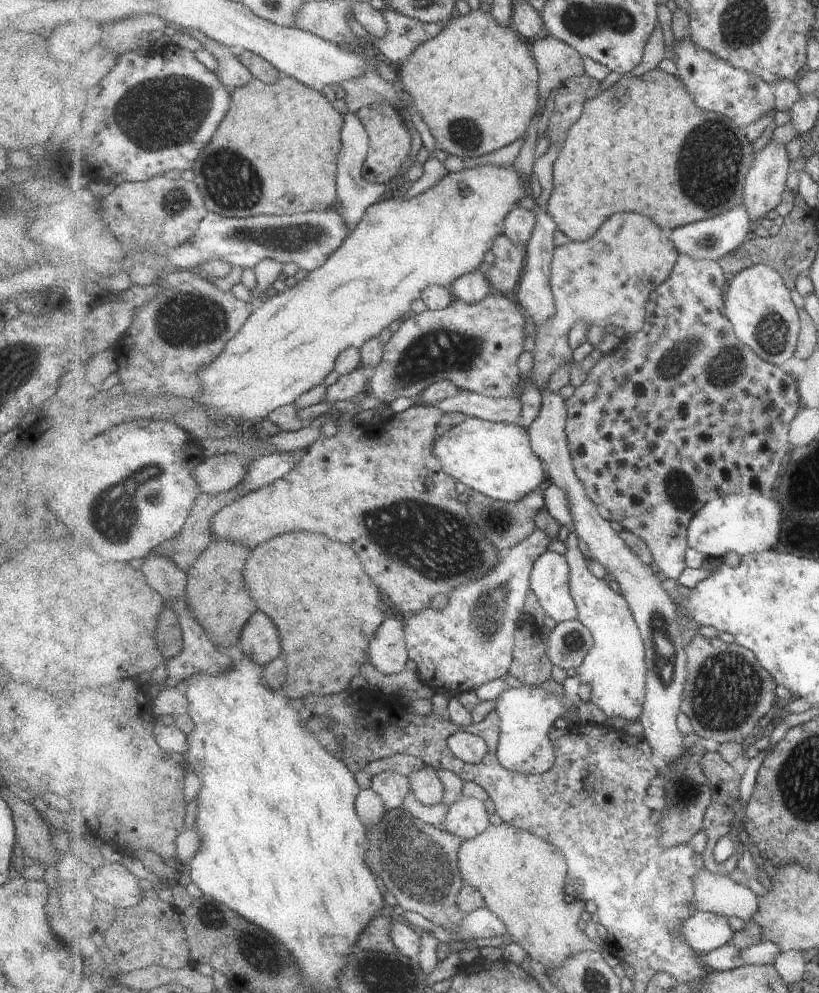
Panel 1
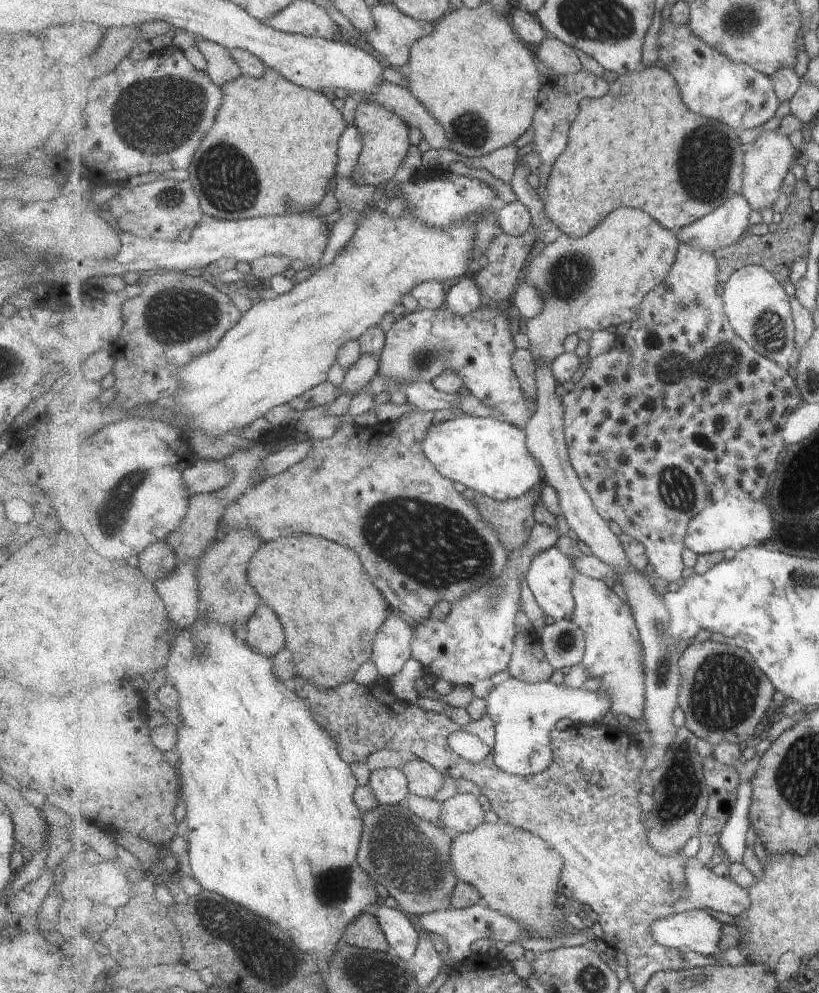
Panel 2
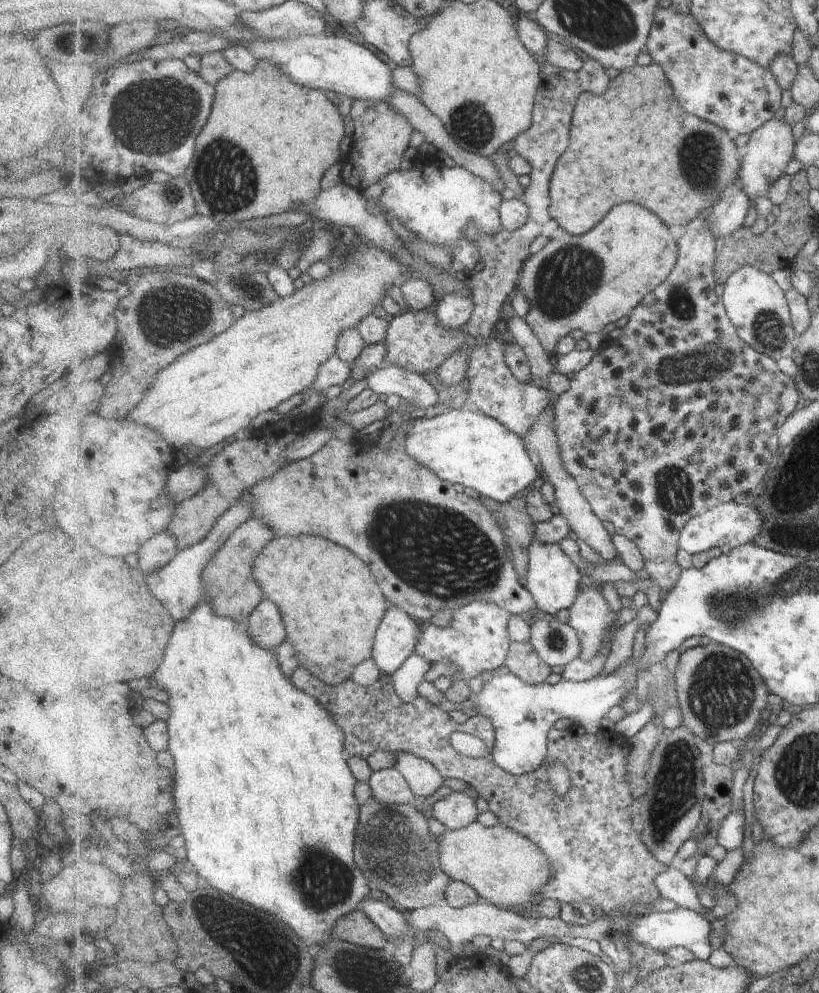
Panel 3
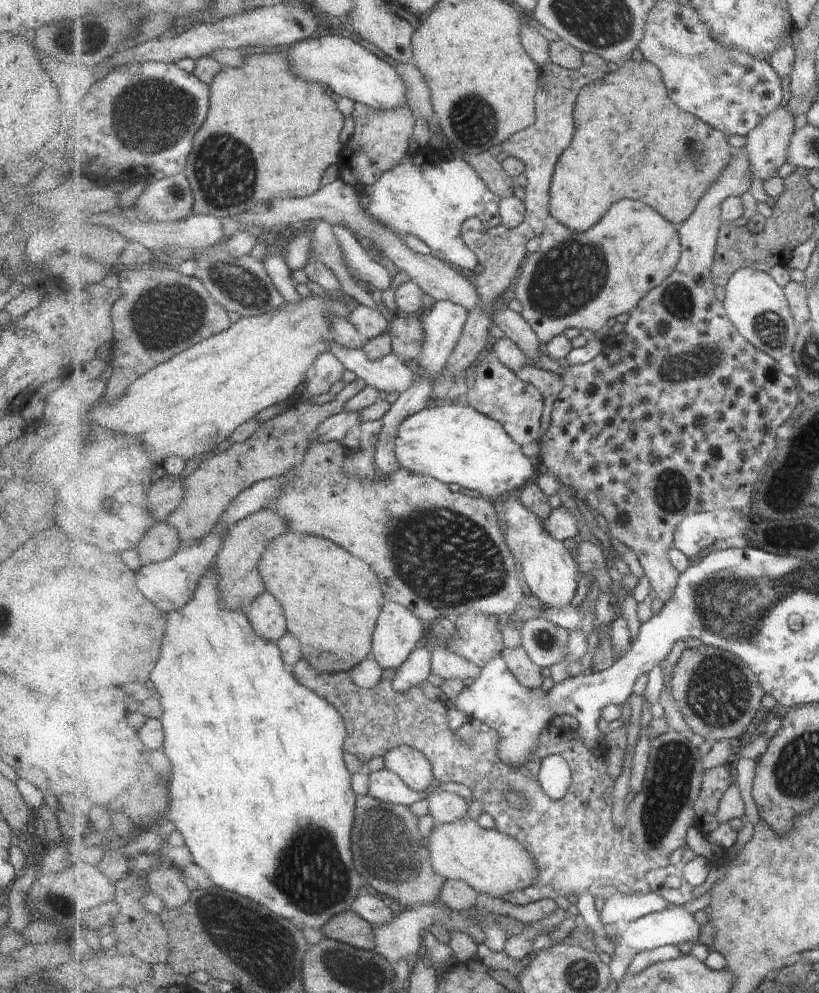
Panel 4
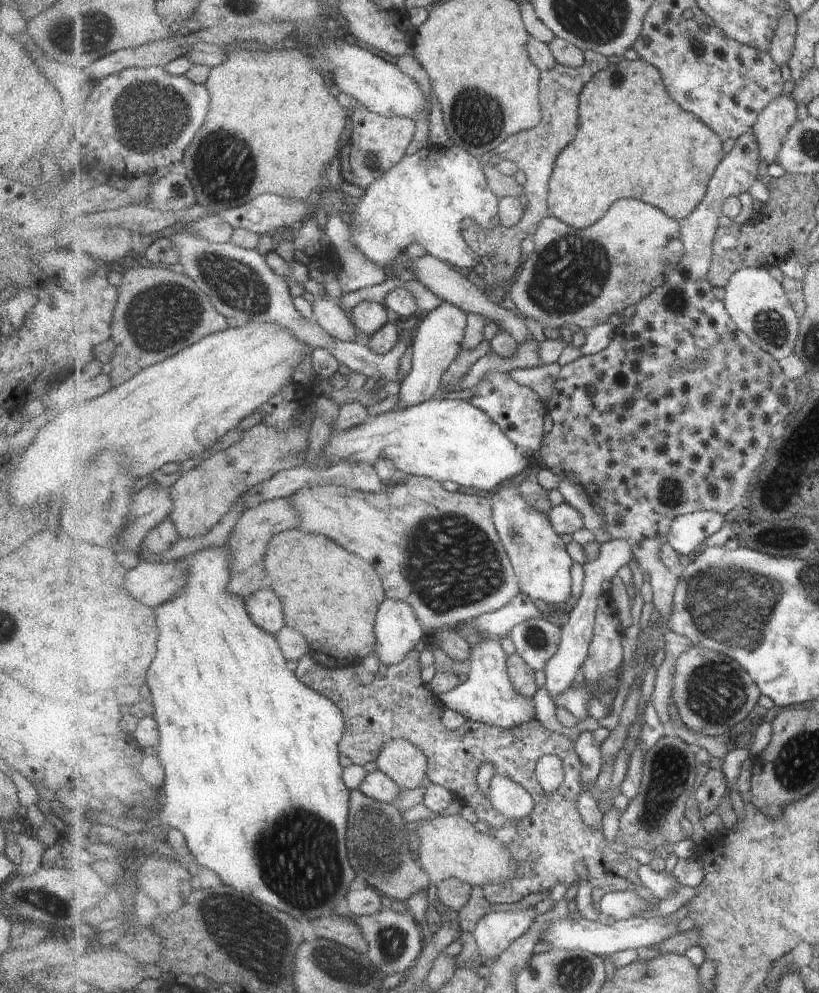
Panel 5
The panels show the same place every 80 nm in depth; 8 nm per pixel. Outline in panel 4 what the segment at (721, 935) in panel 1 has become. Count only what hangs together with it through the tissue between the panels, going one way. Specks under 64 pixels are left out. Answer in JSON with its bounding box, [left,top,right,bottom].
[623,905,711,962]

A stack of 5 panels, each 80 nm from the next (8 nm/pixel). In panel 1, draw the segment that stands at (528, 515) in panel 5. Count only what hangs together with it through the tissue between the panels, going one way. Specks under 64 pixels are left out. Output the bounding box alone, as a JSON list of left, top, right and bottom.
[531,552,578,623]

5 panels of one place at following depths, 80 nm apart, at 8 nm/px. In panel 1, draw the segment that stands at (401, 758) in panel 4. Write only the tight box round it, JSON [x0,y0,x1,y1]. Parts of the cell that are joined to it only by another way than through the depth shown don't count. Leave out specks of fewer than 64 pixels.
[408,765,445,806]

